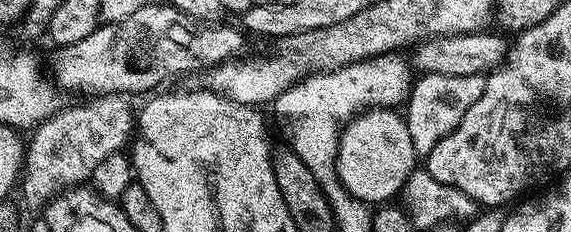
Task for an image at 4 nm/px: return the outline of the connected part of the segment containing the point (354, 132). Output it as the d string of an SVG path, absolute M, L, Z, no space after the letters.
M368 109L361 115L355 116L344 126L339 136L339 156L337 169L339 179L357 198L368 205L383 205L400 194L405 181L417 167L417 156L407 128L407 120L395 109Z

